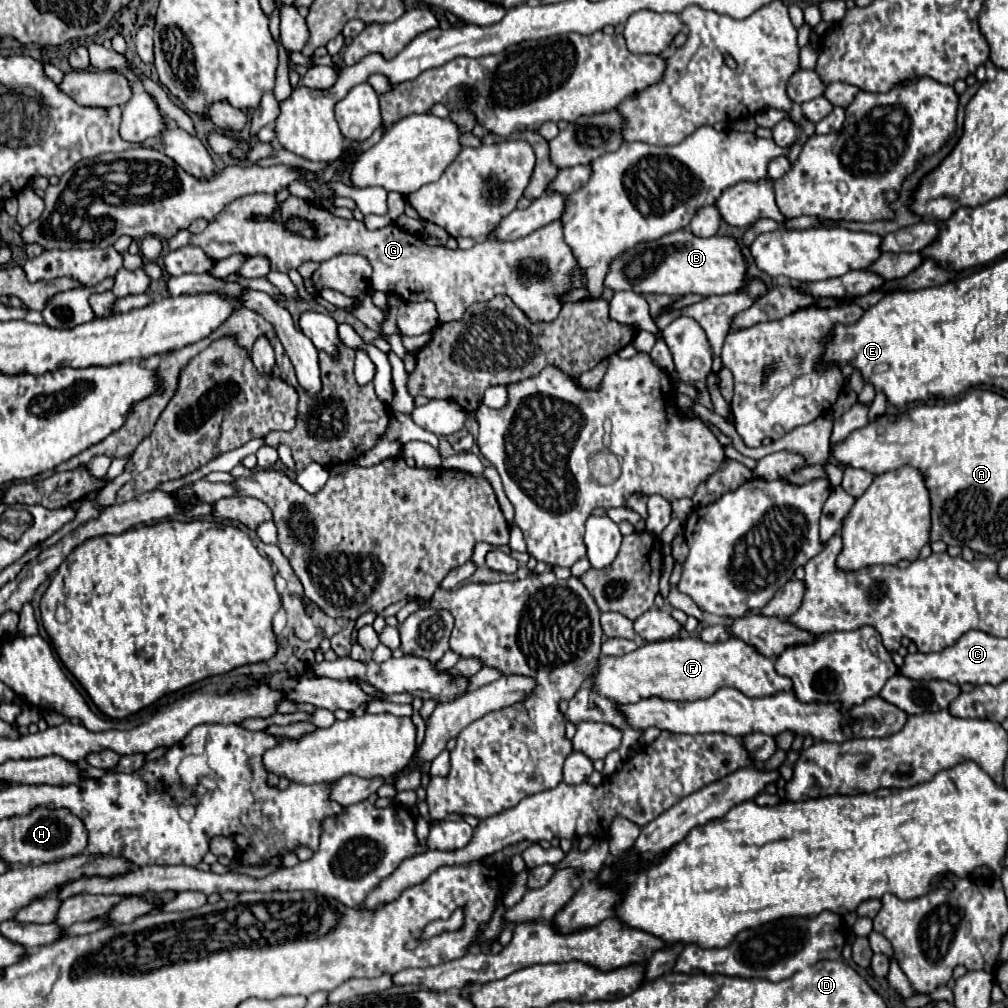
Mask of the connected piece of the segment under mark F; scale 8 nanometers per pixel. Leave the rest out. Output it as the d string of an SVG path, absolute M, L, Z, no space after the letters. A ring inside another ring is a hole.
M686 637L644 643L622 657L604 657L598 665L594 691L612 701L634 703L650 695L672 701L694 701L710 697L722 687L736 687L748 697L760 697L776 695L776 691L790 691L792 681L776 671L770 657L760 655L742 639L730 637L724 643L704 643L700 637Z

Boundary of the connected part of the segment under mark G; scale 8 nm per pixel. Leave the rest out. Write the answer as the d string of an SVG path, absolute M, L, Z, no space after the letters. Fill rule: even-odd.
M246 195L236 201L232 201L216 219L208 221L208 227L202 233L190 233L188 229L180 229L172 239L168 239L170 249L180 249L184 245L198 245L210 255L212 259L224 259L234 253L244 253L248 257L254 255L266 255L272 263L272 269L286 273L290 267L300 267L304 261L326 261L342 253L360 253L366 255L372 263L372 289L384 291L386 295L396 295L400 301L416 301L416 299L432 299L438 311L438 323L450 323L460 321L464 317L464 311L476 301L490 301L494 295L508 295L532 323L552 323L562 307L562 297L566 293L572 293L572 277L576 271L580 271L580 265L576 263L576 255L572 255L572 249L568 243L564 243L564 229L560 221L552 221L550 225L514 239L514 241L502 241L502 239L484 239L478 241L472 249L448 249L442 245L428 245L424 243L424 237L420 233L408 233L400 229L398 225L386 225L382 229L370 231L364 227L362 221L356 219L342 219L332 215L328 209L308 203L298 197L288 197L286 201L278 201L276 195ZM304 219L316 227L316 235L312 239L300 235L298 231L292 231L288 227L290 221Z

